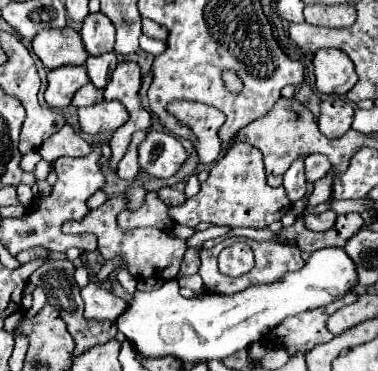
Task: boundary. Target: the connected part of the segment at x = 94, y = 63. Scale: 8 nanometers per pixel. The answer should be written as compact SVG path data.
M113 51L111 53L103 53L99 57L89 57L87 63L85 63L91 83L95 87L99 87L99 89L103 89L109 83L109 75L115 69L115 65L117 65L117 57L115 57Z

